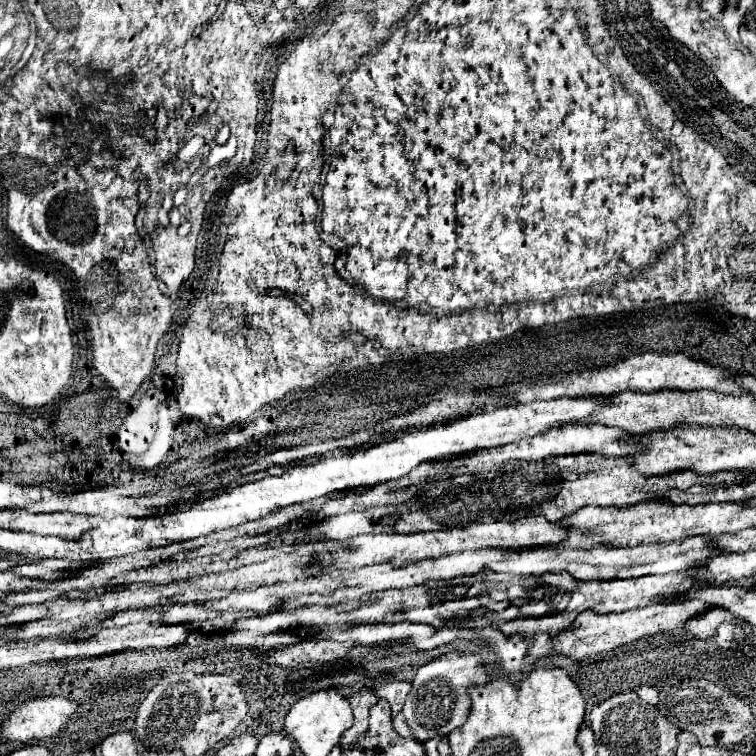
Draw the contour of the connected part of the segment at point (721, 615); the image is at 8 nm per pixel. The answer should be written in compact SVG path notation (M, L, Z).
M716 607L703 614L689 618L689 620L683 624L683 630L692 633L697 639L711 640L715 635L719 624L731 619L731 612Z

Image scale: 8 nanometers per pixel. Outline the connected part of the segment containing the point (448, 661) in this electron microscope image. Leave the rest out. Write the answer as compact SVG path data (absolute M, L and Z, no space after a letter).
M453 650L419 666L411 682L411 692L403 704L403 716L413 732L413 738L419 742L427 742L431 738L443 738L451 730L459 728L465 722L469 714L467 710L471 706L467 688L481 686L485 682L487 682L487 672L483 670L477 656L469 652Z

